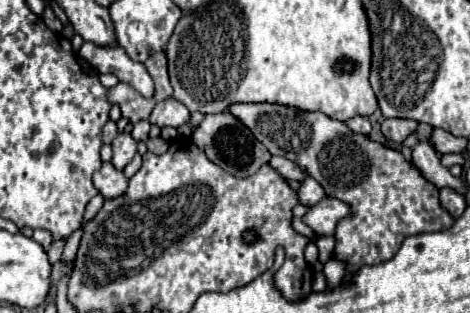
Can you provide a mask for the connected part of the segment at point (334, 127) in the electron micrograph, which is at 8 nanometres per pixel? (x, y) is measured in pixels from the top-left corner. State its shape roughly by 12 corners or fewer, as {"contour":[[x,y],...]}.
{"contour":[[230,111],[350,207],[344,281],[454,225],[438,187],[320,111]]}

